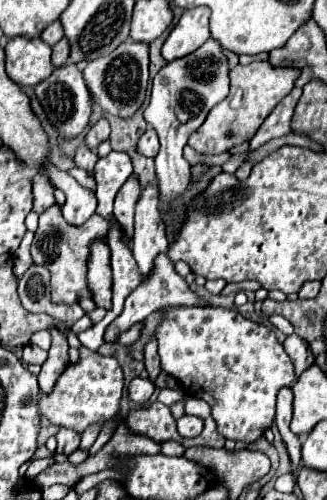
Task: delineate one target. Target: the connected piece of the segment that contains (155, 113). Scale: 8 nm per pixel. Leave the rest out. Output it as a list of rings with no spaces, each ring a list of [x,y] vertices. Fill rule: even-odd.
[[[207,39],[195,53],[185,55],[181,59],[169,61],[161,67],[153,79],[153,91],[149,105],[145,109],[145,121],[157,131],[161,149],[155,157],[157,183],[161,191],[161,211],[171,215],[175,211],[175,203],[183,199],[183,193],[189,187],[191,173],[189,163],[183,157],[183,147],[193,131],[197,131],[209,111],[227,97],[229,93],[229,61],[217,39]]]

